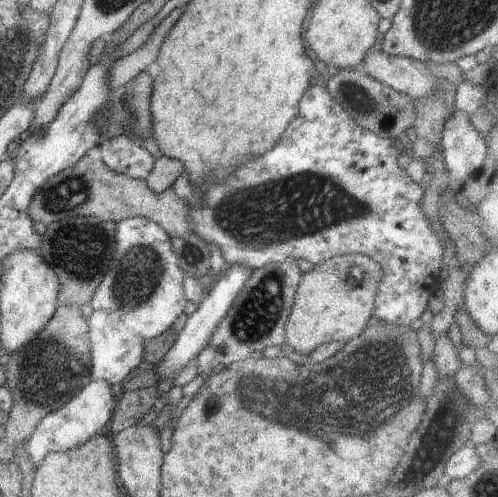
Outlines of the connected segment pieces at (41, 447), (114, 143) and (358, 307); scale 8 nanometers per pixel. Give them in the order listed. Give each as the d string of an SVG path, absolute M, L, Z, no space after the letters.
M92 380L61 409L47 414L34 429L26 444L30 462L36 471L49 452L72 450L90 440L95 434L102 433L116 407L116 397L110 385Z
M114 135L99 145L101 159L110 170L133 179L145 180L154 168L155 158L152 154L136 144L128 135Z
M361 254L338 255L303 273L285 326L290 346L302 354L310 354L320 344L346 343L360 335L374 321L374 297L382 277L382 267Z

